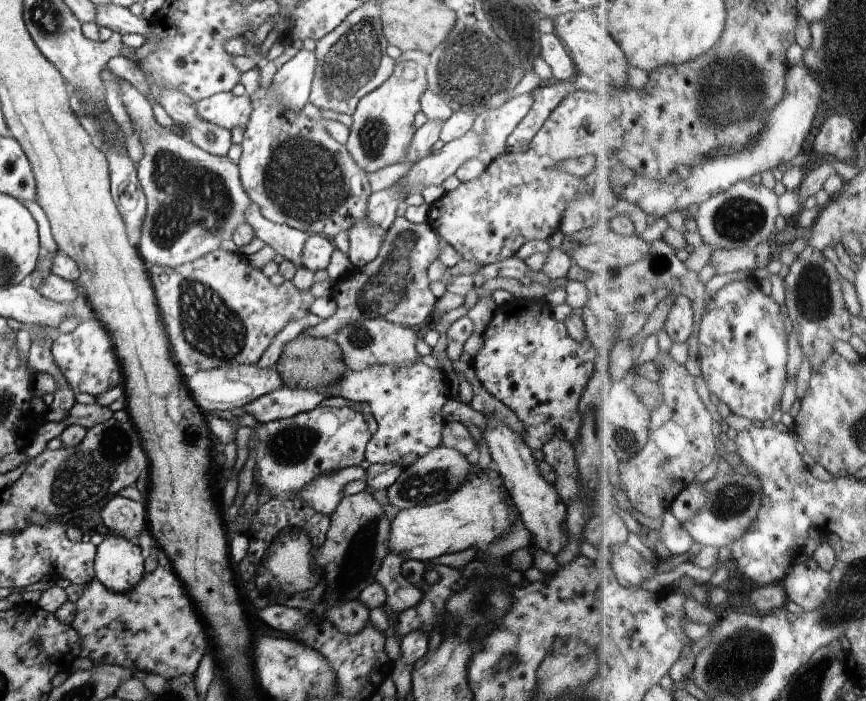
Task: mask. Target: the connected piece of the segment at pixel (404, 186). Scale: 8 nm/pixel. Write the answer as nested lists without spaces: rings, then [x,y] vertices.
[[[473,130],[466,136],[450,141],[438,153],[414,163],[398,181],[399,190],[406,195],[420,194],[428,186],[440,186],[457,168],[474,156],[481,157],[482,142]]]

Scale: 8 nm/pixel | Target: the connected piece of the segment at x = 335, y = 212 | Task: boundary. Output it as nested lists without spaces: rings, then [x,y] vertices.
[[[272,84],[260,86],[260,90],[250,97],[253,111],[244,131],[238,164],[241,183],[269,221],[287,224],[312,235],[324,235],[332,240],[339,232],[347,232],[356,221],[363,219],[367,200],[372,194],[368,174],[356,164],[345,144],[334,140],[323,126],[311,121],[302,112],[294,113],[284,107],[272,94],[271,87]]]

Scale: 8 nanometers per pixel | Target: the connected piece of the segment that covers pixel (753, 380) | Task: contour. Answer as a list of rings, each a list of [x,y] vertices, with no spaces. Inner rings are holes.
[[[746,275],[746,277],[739,278],[733,282],[727,281],[726,285],[719,290],[717,295],[709,302],[710,312],[703,322],[703,330],[701,332],[701,341],[703,346],[701,348],[701,358],[703,360],[703,366],[705,370],[705,379],[708,382],[708,388],[714,392],[720,400],[724,401],[727,405],[730,406],[732,412],[737,415],[745,416],[754,420],[768,420],[776,414],[778,406],[782,404],[782,398],[784,398],[784,390],[786,390],[786,384],[790,379],[791,370],[789,364],[791,362],[791,335],[786,334],[786,320],[782,316],[782,306],[768,296],[768,292],[762,292],[764,284],[760,283],[761,276],[755,275]]]

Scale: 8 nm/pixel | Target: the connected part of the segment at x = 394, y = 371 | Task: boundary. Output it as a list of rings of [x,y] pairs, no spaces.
[[[419,360],[416,364],[396,368],[380,365],[362,372],[348,369],[336,384],[334,394],[370,405],[377,430],[366,445],[365,459],[370,464],[398,465],[406,470],[441,444],[441,432],[446,423],[441,410],[450,399],[451,385],[446,373]]]

